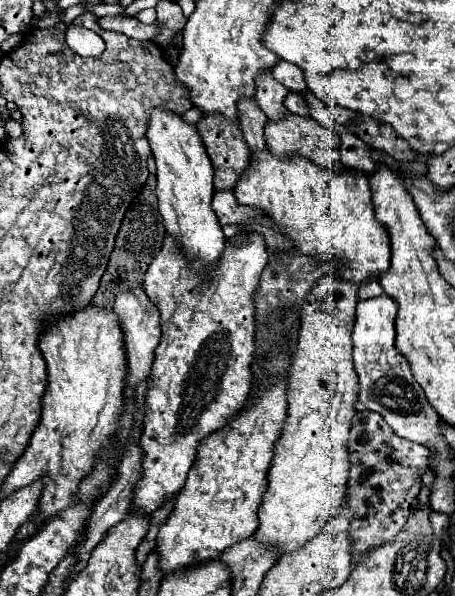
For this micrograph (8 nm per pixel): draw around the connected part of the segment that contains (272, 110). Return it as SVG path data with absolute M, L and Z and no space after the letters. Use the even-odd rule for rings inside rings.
M262 73L262 77L258 77L254 101L256 101L258 107L268 115L270 121L286 119L286 115L290 113L290 111L284 107L286 95L288 95L288 89L286 89L284 85L280 85L278 81L274 81L270 73Z

